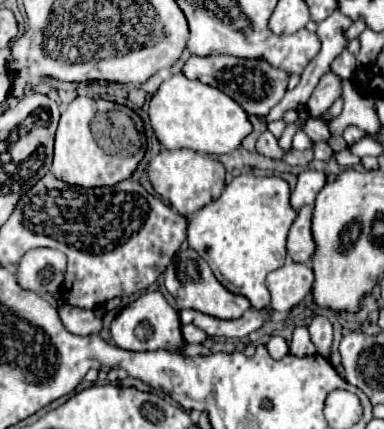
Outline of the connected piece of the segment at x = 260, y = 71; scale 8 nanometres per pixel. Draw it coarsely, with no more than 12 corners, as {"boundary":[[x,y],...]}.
{"boundary":[[190,56],[190,80],[216,86],[248,114],[266,116],[288,72],[266,60]]}

